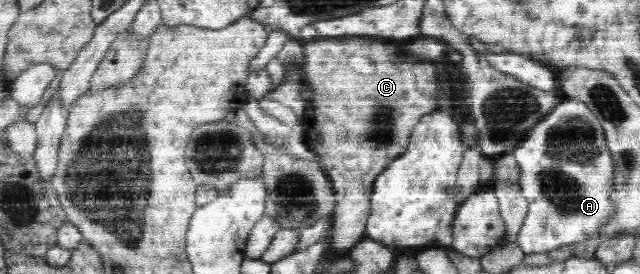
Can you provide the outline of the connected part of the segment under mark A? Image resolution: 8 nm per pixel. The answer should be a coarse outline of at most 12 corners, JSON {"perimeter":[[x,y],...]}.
{"perimeter":[[581,100],[512,152],[527,255],[601,238],[619,213],[602,123]]}

